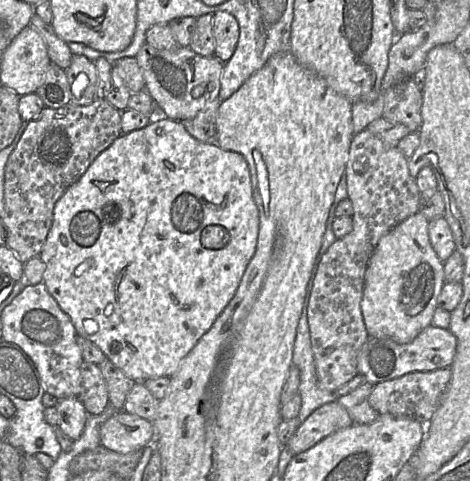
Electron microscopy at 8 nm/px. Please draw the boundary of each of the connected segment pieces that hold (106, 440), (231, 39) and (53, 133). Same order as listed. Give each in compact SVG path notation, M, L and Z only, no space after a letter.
M124 410L116 412L100 428L101 445L121 454L144 449L153 440L153 422Z
M224 11L213 14L213 35L215 39L215 54L221 62L228 62L233 56L238 39L239 24L236 18Z
M96 99L85 106L70 103L58 109L45 107L35 119L28 122L5 167L4 211L1 219L7 228L6 246L23 263L40 255L53 223L57 201L80 179L95 158L122 135L122 112L105 99Z

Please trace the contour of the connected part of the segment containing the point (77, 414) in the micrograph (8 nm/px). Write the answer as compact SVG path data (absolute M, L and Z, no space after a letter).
M79 397L58 400L55 407L59 415L59 427L69 438L76 441L85 428L87 411Z

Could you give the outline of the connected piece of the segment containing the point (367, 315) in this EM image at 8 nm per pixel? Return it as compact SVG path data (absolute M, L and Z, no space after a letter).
M416 212L381 237L375 247L366 272L361 300L361 312L370 337L390 339L399 344L412 342L420 332L432 325L437 300L444 285L444 262L434 251L428 233L429 220Z

